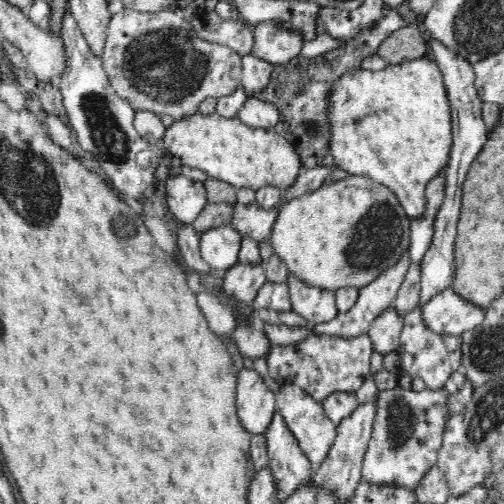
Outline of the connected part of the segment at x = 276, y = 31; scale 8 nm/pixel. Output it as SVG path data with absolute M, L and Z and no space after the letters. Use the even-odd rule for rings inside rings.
M279 20L260 22L254 28L254 46L249 54L272 65L288 63L301 55L303 35L299 28L288 28Z

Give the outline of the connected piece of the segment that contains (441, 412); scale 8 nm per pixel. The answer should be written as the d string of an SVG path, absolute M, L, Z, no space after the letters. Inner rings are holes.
M399 385L380 391L376 402L376 418L372 434L363 456L361 479L368 483L391 484L406 487L414 492L426 471L437 466L448 413L448 394L442 389L425 389L421 392L406 390Z

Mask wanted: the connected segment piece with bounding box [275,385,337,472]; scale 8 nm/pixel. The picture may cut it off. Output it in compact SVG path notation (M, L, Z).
M296 385L280 386L278 394L275 394L275 403L277 410L287 422L288 429L295 434L296 441L299 442L300 449L307 455L311 462L312 472L316 471L322 461L328 456L332 443L337 435L337 426L327 417L326 411L323 409L321 402L312 398L308 391Z

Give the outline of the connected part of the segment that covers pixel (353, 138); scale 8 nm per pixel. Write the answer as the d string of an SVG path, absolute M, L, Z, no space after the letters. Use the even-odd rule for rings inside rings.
M423 57L409 59L402 63L389 64L384 70L378 70L378 72L364 70L361 67L358 70L346 71L329 86L328 94L326 94L325 114L326 121L329 122L329 153L333 156L334 165L342 170L346 170L350 175L364 175L374 180L374 182L387 186L396 194L400 204L404 207L406 214L411 220L422 217L427 212L427 202L425 199L426 183L447 166L453 141L449 98L447 97L447 90L443 83L443 74L439 70L437 63L434 60L428 60L428 58Z

